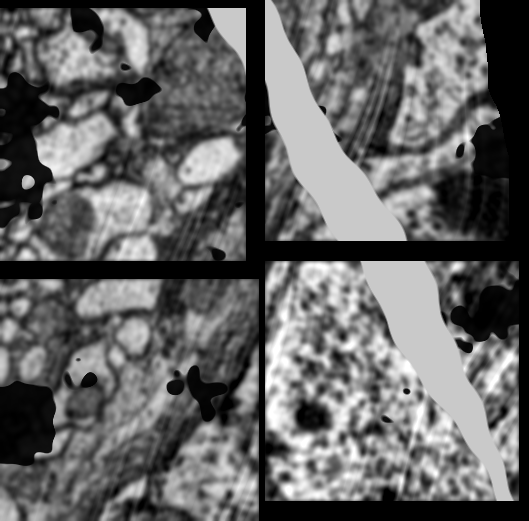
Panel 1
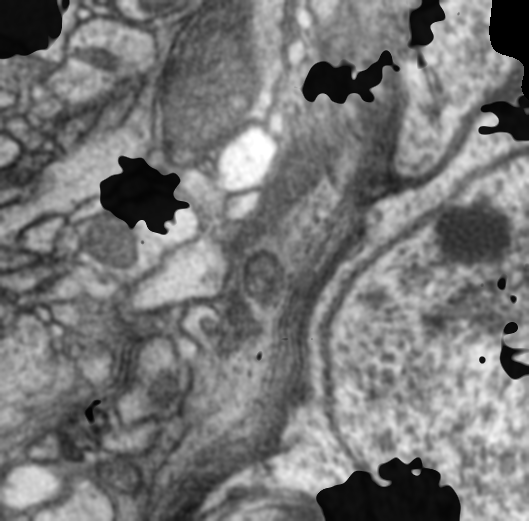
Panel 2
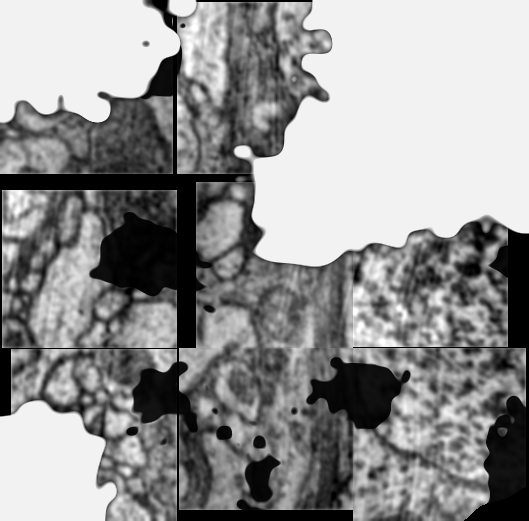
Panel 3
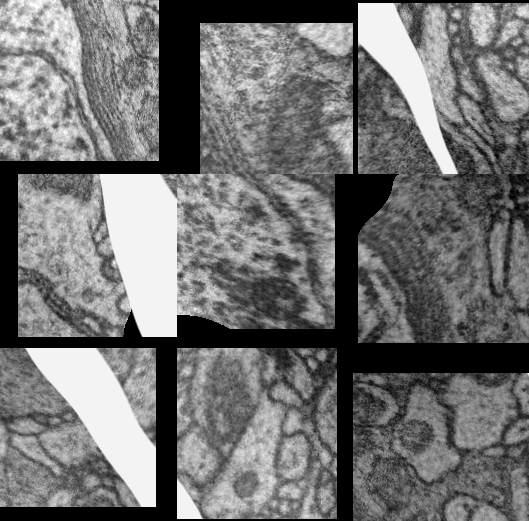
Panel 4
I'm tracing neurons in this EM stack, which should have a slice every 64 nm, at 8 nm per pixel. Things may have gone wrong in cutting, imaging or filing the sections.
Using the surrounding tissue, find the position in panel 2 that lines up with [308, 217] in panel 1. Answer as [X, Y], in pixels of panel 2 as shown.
[373, 243]

